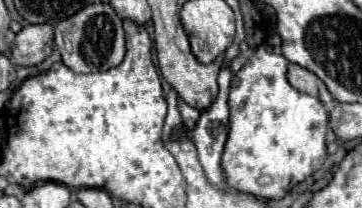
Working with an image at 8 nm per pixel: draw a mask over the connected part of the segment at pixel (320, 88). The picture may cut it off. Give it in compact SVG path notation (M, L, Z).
M290 65L288 67L288 81L294 89L298 89L300 93L306 93L306 95L314 95L318 97L322 103L330 103L332 101L332 95L328 93L326 85L314 75L310 73L308 69L302 69L298 65Z

